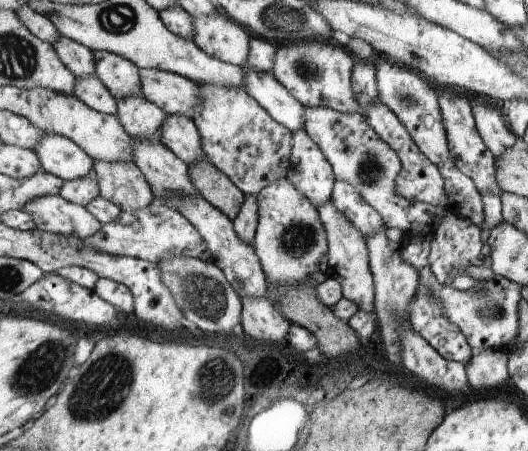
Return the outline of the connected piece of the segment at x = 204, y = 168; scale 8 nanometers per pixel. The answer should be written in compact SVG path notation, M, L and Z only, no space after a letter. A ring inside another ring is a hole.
M208 159L199 160L189 165L193 183L201 196L217 209L225 212L235 221L240 214L246 193L236 183Z

